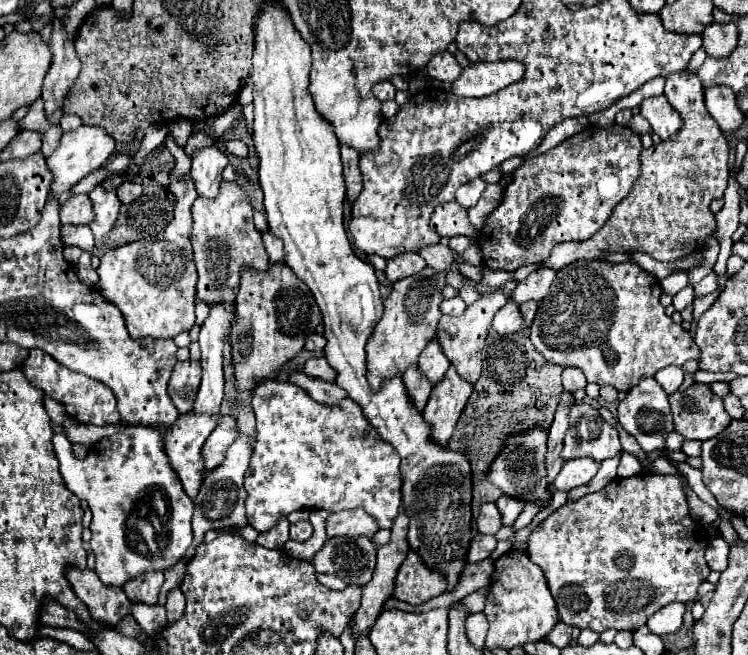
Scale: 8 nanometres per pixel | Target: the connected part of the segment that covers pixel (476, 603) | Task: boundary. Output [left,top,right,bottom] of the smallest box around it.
[461,586,489,614]

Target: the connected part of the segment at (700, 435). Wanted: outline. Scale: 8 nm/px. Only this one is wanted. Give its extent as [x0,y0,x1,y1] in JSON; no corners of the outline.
[669,384,731,440]

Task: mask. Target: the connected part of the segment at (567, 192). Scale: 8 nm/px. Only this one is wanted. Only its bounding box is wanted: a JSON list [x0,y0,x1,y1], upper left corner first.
[477,124,639,272]

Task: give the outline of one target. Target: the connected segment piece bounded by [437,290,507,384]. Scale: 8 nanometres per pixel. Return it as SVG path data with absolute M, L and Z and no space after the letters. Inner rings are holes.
M493 292L493 294L481 294L481 298L467 306L467 310L461 314L461 316L443 316L439 320L439 332L437 332L437 340L441 344L441 350L443 354L449 358L449 362L455 366L457 374L475 384L479 380L479 374L481 374L481 350L485 346L485 336L487 336L487 328L491 326L491 320L495 316L495 312L499 308L503 308L503 304L507 302L505 294L503 292Z

